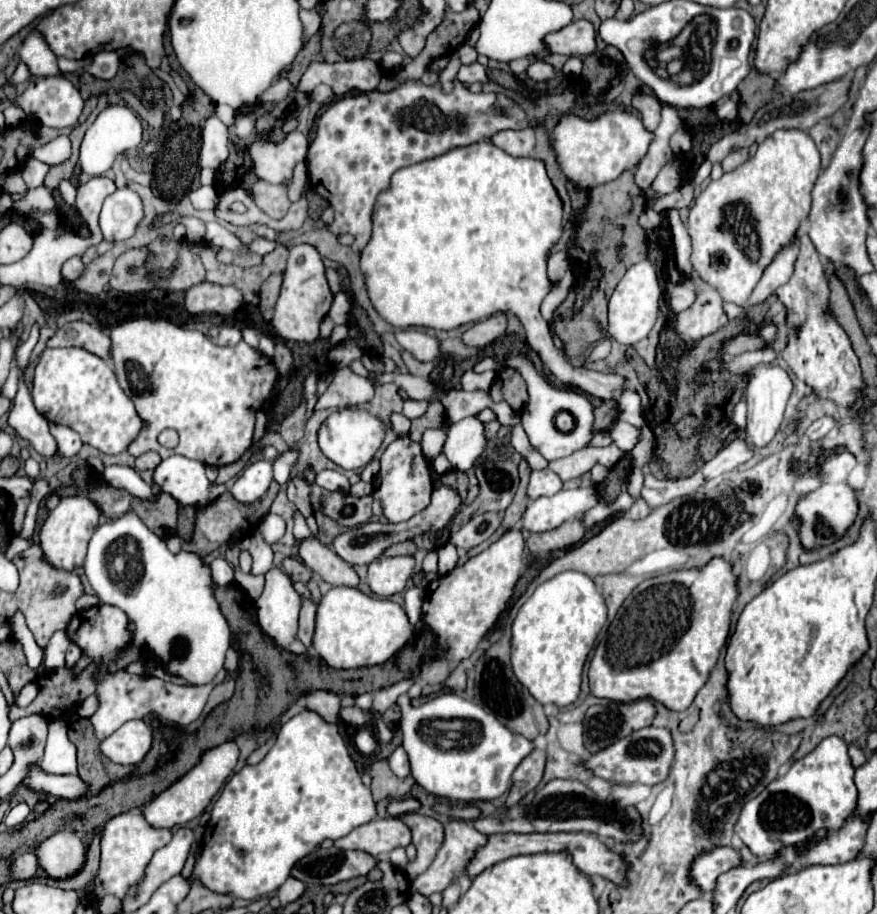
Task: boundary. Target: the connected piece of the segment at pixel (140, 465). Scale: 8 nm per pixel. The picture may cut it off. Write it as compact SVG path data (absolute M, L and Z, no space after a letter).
M149 451L149 453L143 453L143 455L139 455L139 457L135 459L135 469L137 469L137 471L155 469L159 463L161 463L161 457L159 457L157 453Z

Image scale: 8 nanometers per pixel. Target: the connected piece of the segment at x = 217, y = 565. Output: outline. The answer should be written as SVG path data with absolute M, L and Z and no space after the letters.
M221 557L211 559L209 569L211 569L211 579L215 585L231 585L233 583L233 567L225 559L221 559Z

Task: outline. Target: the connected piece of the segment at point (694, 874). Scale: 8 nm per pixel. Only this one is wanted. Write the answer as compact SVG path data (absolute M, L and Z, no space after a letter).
M713 847L709 851L699 853L693 859L693 865L689 867L691 881L693 881L693 885L697 885L701 889L701 897L707 897L713 891L717 877L739 863L741 863L741 859L735 849Z

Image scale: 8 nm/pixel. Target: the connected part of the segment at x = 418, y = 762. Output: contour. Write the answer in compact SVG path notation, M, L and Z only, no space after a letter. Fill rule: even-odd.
M441 693L411 709L408 707L411 699L405 694L396 703L403 713L403 749L409 755L411 775L425 791L438 798L467 804L501 797L511 787L515 767L535 747L533 741L511 733L505 725L501 725L493 713L487 713L479 705L455 693ZM447 731L461 733L461 739L457 743L447 743Z

